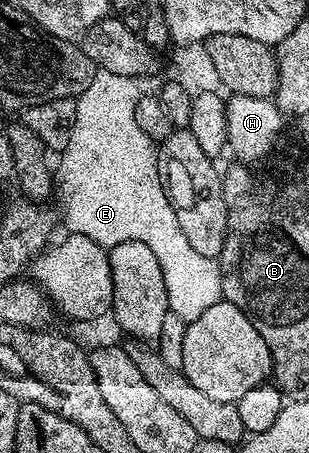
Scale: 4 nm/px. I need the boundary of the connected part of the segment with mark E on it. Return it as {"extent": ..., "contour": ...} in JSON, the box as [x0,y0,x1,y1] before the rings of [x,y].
{"extent":[55,70,223,325],"contour":[[[98,70],[96,72],[95,78],[91,81],[91,85],[87,85],[87,89],[83,94],[78,95],[77,100],[77,112],[75,113],[75,129],[71,129],[71,141],[67,141],[65,150],[60,152],[59,159],[61,159],[61,164],[56,164],[55,167],[55,183],[59,188],[59,195],[61,191],[61,207],[65,210],[65,223],[69,226],[68,230],[75,235],[82,235],[83,237],[91,237],[91,241],[95,241],[100,247],[106,249],[115,246],[117,243],[122,243],[123,241],[143,241],[143,245],[147,245],[151,249],[151,253],[155,253],[155,257],[159,261],[159,269],[163,269],[163,285],[167,285],[167,301],[169,302],[169,310],[175,317],[183,317],[183,321],[188,325],[191,321],[195,321],[195,317],[203,317],[203,313],[207,313],[207,309],[211,309],[211,305],[222,302],[223,296],[221,293],[221,265],[217,259],[208,259],[203,257],[203,253],[198,253],[193,246],[191,246],[191,241],[187,241],[187,236],[184,235],[183,229],[179,225],[179,217],[175,217],[175,209],[173,208],[173,202],[169,200],[169,193],[165,189],[165,184],[163,182],[163,176],[161,173],[161,168],[159,166],[159,151],[155,146],[154,140],[147,137],[147,133],[143,133],[143,129],[139,129],[139,121],[135,117],[135,109],[137,108],[137,100],[141,98],[143,91],[142,88],[137,88],[139,86],[138,80],[128,79],[127,77],[120,75],[119,73],[111,73],[110,71]]]}

